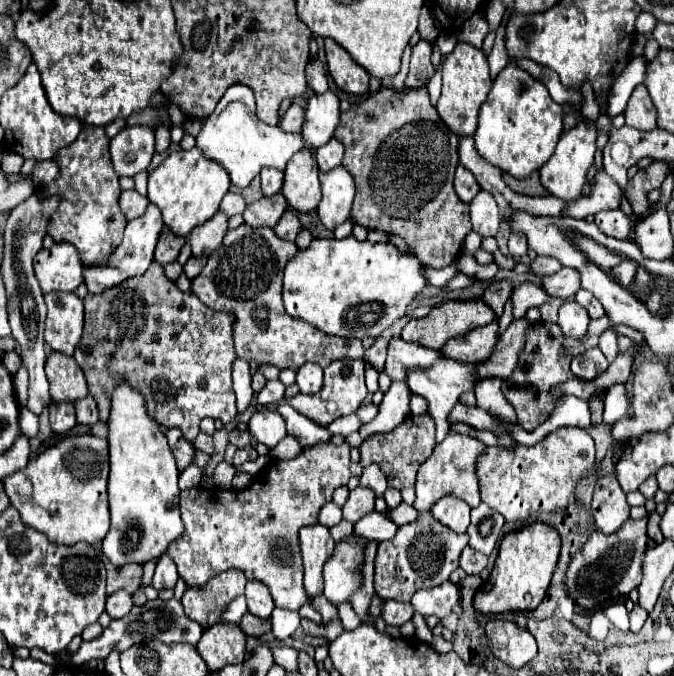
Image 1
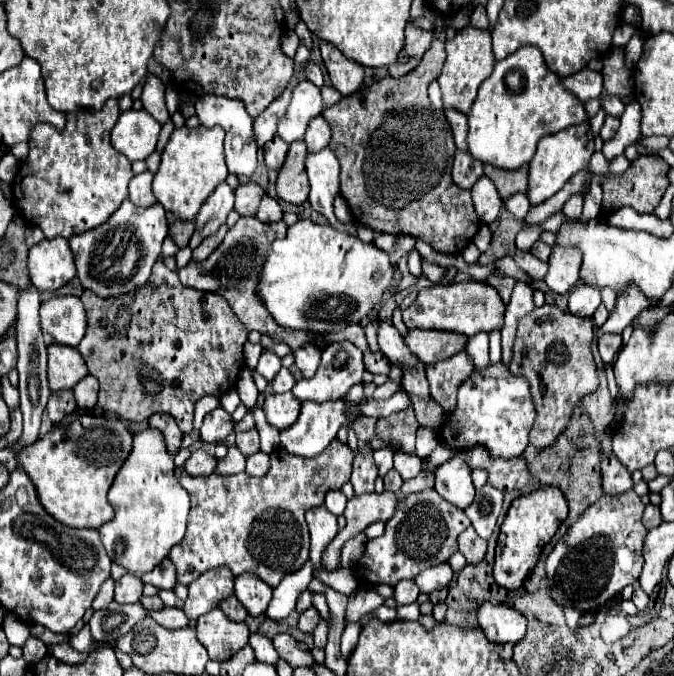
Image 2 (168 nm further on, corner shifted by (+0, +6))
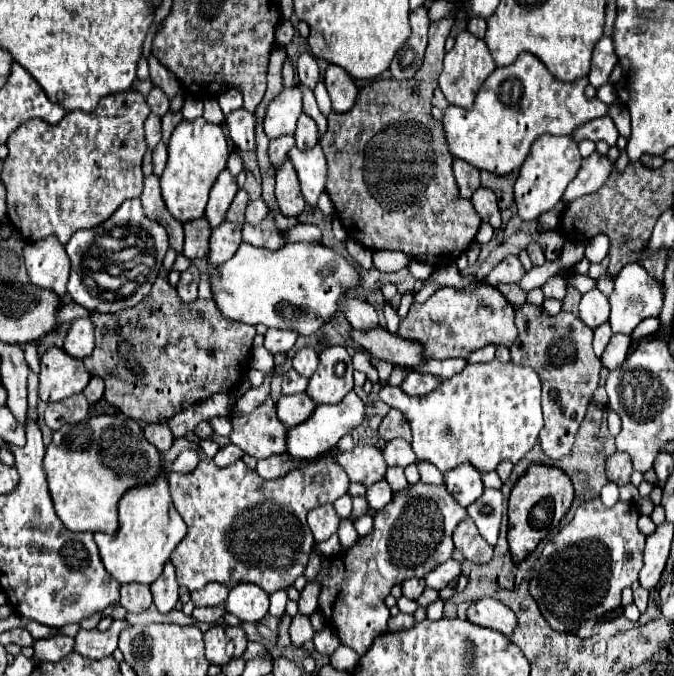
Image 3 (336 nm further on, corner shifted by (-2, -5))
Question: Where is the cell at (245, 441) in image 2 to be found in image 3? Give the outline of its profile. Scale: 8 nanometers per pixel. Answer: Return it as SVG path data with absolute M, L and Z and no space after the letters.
M271 397L259 405L251 415L229 415L233 433L229 439L257 461L285 451L285 427L275 415L275 403Z

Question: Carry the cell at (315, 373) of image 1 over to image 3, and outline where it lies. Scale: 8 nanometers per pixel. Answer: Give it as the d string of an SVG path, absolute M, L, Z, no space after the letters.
M305 347L305 349L299 349L293 357L293 369L301 375L305 375L307 379L313 375L313 371L317 369L319 365L319 355L315 349L311 347Z

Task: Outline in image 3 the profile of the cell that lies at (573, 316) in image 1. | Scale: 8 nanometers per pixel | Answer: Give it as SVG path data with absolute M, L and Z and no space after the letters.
M599 289L585 293L579 303L579 317L587 327L599 327L609 319L609 299Z

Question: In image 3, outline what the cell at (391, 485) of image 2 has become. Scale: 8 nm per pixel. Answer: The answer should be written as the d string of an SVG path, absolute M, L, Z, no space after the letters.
M389 467L387 473L385 473L385 481L391 485L393 493L401 491L401 489L407 485L407 479L405 479L405 473L403 473L403 467Z

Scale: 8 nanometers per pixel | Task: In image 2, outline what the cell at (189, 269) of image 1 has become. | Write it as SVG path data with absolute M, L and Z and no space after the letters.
M221 224L221 228L219 228L219 232L215 232L211 238L207 238L199 248L195 248L193 250L193 260L205 260L221 242L223 242L223 238L225 238L225 234L227 234L227 224Z

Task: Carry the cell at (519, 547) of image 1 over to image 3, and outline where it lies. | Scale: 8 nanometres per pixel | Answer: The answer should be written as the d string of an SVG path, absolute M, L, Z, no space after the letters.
M533 465L513 487L509 497L509 551L513 557L513 563L525 561L537 545L549 535L549 531L555 531L561 523L561 519L567 515L573 501L573 485L569 483L569 477L563 471L557 471L555 467L547 465Z

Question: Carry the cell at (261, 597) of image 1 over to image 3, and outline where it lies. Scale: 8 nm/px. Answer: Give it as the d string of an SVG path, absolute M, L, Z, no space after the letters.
M241 583L231 589L225 609L243 623L259 623L269 611L269 595L253 583Z

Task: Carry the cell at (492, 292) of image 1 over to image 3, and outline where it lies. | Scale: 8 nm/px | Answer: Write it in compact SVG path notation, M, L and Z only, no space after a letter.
M499 283L497 289L501 291L501 295L503 295L515 309L525 303L525 295L527 295L527 293L521 291L519 285L505 285L505 283Z

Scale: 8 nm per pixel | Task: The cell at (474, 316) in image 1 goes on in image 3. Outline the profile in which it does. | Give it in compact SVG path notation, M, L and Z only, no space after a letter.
M479 285L473 293L463 293L453 287L437 289L425 303L413 303L407 317L401 321L397 335L425 345L425 355L433 359L469 357L485 345L511 347L517 339L515 309L491 285Z

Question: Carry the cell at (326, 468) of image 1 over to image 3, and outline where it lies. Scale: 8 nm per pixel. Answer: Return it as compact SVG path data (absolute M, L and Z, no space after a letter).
M327 451L319 459L291 469L277 481L261 479L243 461L221 469L211 459L203 459L189 473L169 473L169 485L173 503L187 523L187 535L171 555L171 563L177 571L177 583L189 591L197 591L211 581L223 583L227 589L233 589L239 583L255 583L263 591L275 593L291 587L295 579L305 573L311 549L315 545L311 529L307 527L307 513L343 497L349 489L349 479L343 467L337 465L333 451Z

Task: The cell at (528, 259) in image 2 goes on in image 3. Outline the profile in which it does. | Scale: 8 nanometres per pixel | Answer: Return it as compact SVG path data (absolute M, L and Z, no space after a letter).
M509 255L505 257L487 277L489 285L499 285L499 283L519 283L525 275L525 267L521 265L517 255Z

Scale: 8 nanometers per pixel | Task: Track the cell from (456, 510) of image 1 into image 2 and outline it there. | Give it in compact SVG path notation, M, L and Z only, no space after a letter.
M453 456L435 470L435 490L457 508L467 508L473 502L475 486L471 482L471 468L461 456Z

